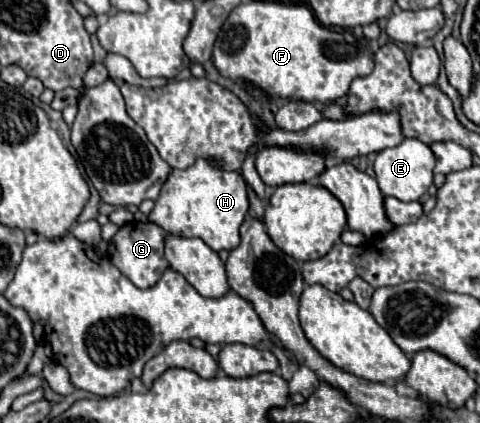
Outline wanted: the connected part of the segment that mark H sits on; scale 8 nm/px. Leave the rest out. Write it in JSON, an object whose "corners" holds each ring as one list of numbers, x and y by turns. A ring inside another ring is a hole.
{"corners":[[196,159,194,165,186,169,172,169,160,191,156,207,148,217,164,231,200,237,214,251,230,251,240,243,238,227,248,213,248,185,238,171,218,169,212,161,216,159]]}

